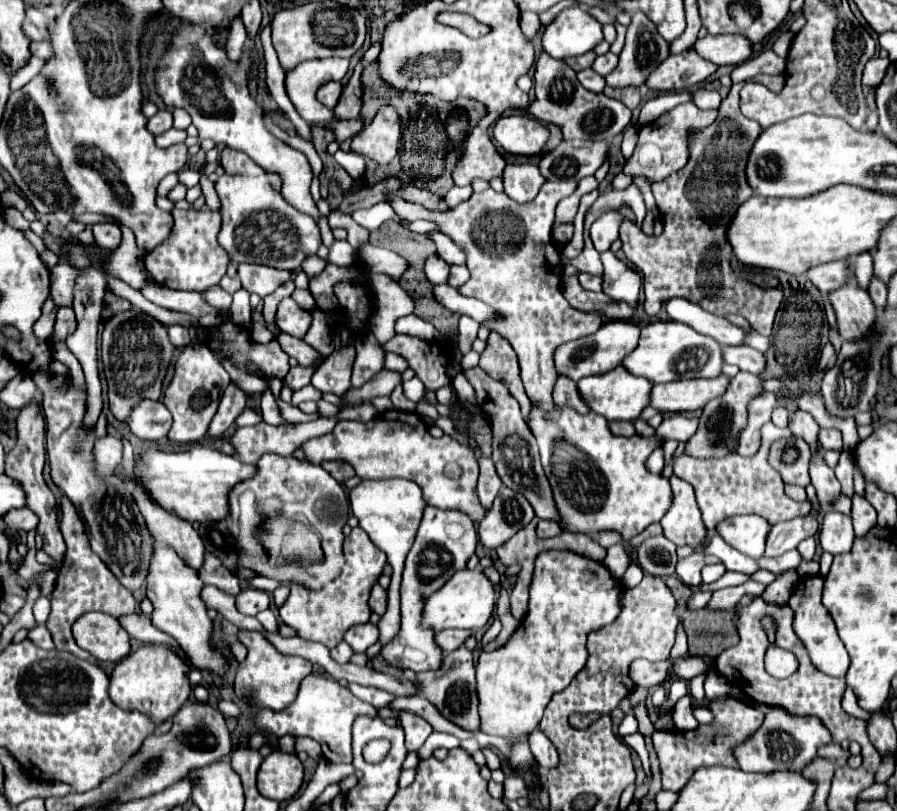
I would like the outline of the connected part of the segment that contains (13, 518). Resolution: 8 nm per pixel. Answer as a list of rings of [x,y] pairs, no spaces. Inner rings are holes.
[[[17,508],[17,510],[7,512],[5,516],[1,516],[1,522],[3,522],[5,528],[9,528],[9,530],[13,530],[13,532],[19,532],[19,530],[29,532],[29,530],[37,528],[37,518],[35,518],[35,514],[33,514],[31,510],[27,510],[27,508]]]

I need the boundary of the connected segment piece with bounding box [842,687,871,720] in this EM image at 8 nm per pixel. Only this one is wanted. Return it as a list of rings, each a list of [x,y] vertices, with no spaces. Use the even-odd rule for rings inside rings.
[[[847,688],[843,694],[842,698],[842,708],[848,714],[855,716],[856,718],[860,718],[863,720],[867,720],[867,718],[871,718],[871,712],[867,712],[867,710],[863,710],[858,705],[857,698],[851,688]]]

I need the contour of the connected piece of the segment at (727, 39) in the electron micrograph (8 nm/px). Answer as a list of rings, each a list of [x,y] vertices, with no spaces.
[[[719,34],[705,36],[695,42],[695,50],[701,58],[715,62],[717,66],[741,64],[751,56],[751,42],[739,34]]]

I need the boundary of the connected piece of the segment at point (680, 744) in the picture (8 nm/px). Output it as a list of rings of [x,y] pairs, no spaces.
[[[719,698],[707,704],[707,708],[713,714],[711,724],[699,724],[695,730],[655,730],[653,732],[653,748],[661,762],[661,774],[663,774],[663,790],[679,792],[687,780],[691,778],[695,766],[733,766],[739,768],[735,760],[735,746],[741,746],[743,742],[751,740],[755,730],[763,724],[765,708],[759,704],[745,704],[741,700],[733,698]]]

